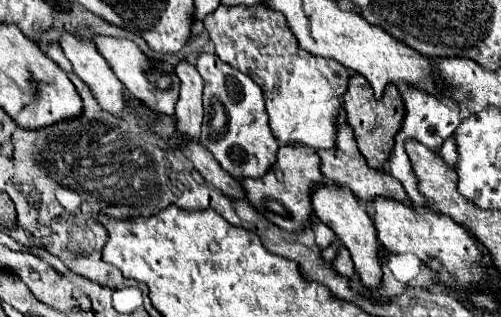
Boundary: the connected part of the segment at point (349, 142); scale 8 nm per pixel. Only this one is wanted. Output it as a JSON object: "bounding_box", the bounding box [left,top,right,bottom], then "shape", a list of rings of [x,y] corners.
{"bounding_box":[318,123,410,205],"shape":[[[338,123],[338,141],[336,141],[336,147],[334,149],[328,149],[328,151],[318,151],[320,159],[322,159],[322,173],[324,177],[338,185],[338,187],[346,187],[350,189],[358,199],[370,203],[374,201],[376,197],[388,197],[388,199],[394,199],[394,201],[400,201],[404,205],[410,205],[410,197],[406,195],[404,187],[400,185],[398,179],[394,179],[392,175],[384,173],[384,171],[376,171],[376,169],[370,169],[366,165],[366,159],[362,157],[362,153],[358,151],[358,145],[356,145],[356,139],[354,139],[354,133],[352,129],[348,127],[348,123]]]}

